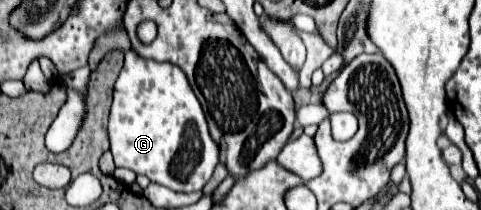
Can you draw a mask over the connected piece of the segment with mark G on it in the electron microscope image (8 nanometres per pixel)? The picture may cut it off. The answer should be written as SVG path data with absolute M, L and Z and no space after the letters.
M132 50L126 54L124 68L114 86L114 104L110 110L110 152L120 168L130 168L136 174L148 176L152 182L162 184L174 192L194 192L202 190L210 180L216 164L220 162L220 148L212 140L206 124L206 116L198 98L194 96L184 72L172 64L158 64L154 60L144 60Z

